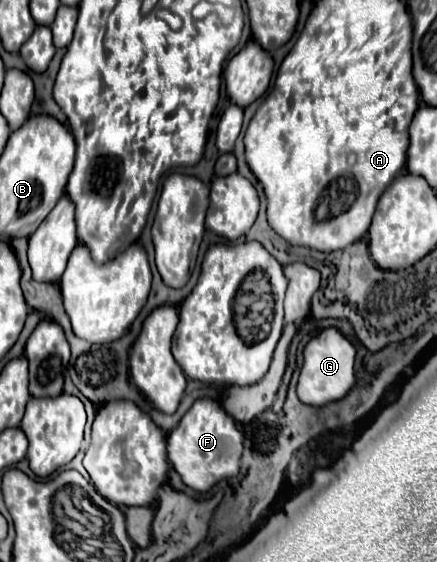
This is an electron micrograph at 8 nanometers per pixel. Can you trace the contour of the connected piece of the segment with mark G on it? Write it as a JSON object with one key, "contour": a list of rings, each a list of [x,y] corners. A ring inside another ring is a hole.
{"contour":[[[333,327],[323,329],[317,337],[313,337],[305,345],[303,355],[305,355],[305,363],[299,375],[299,383],[297,383],[297,395],[301,403],[321,407],[325,403],[339,401],[349,393],[349,389],[355,383],[355,369],[353,369],[355,347],[337,329]]]}

